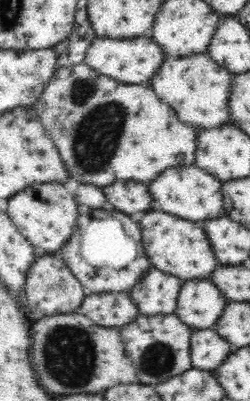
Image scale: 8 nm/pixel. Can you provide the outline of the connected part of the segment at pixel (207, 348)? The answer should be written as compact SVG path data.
M214 330L194 332L194 368L214 370L230 354L230 344Z

